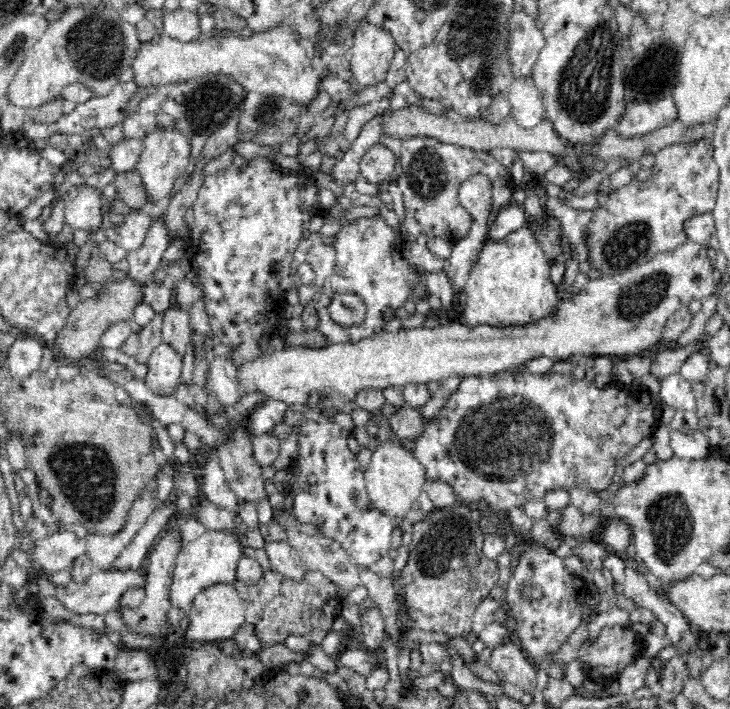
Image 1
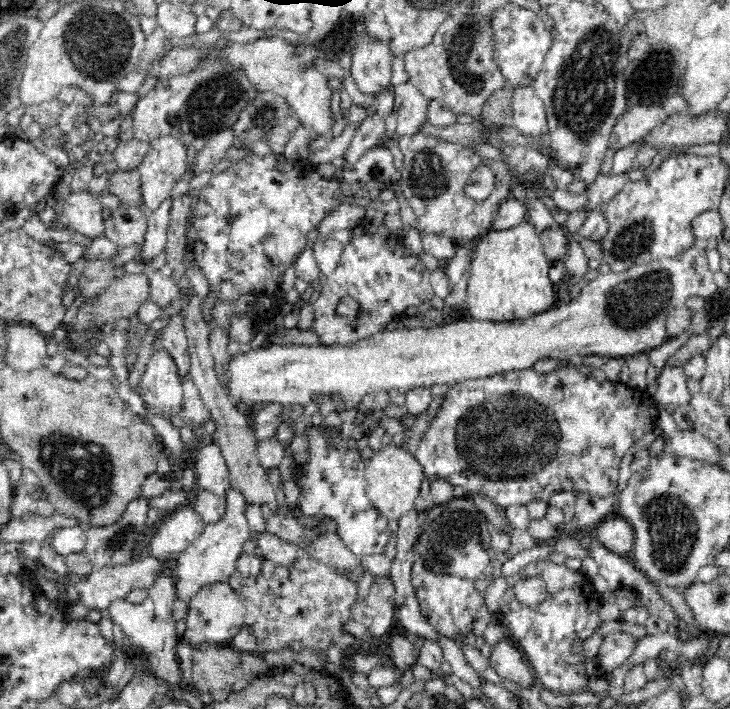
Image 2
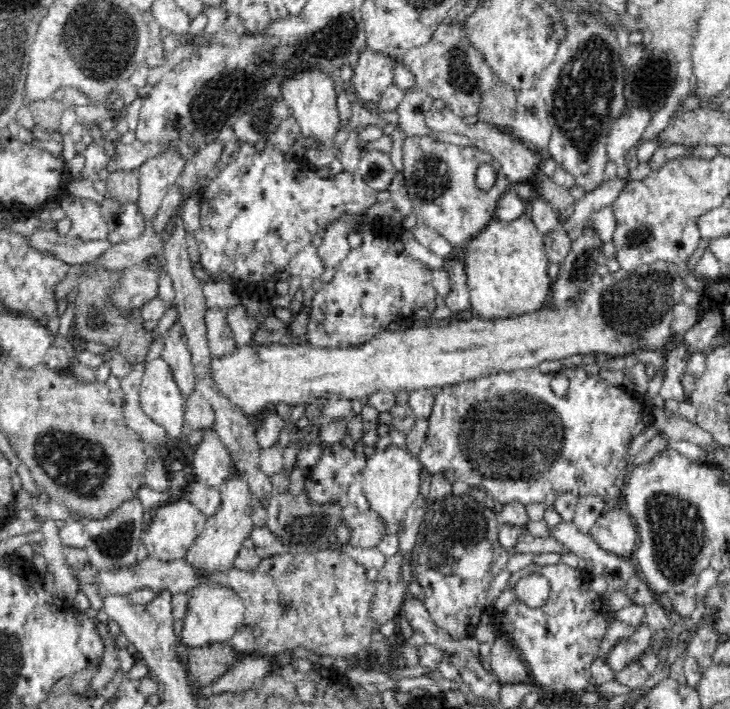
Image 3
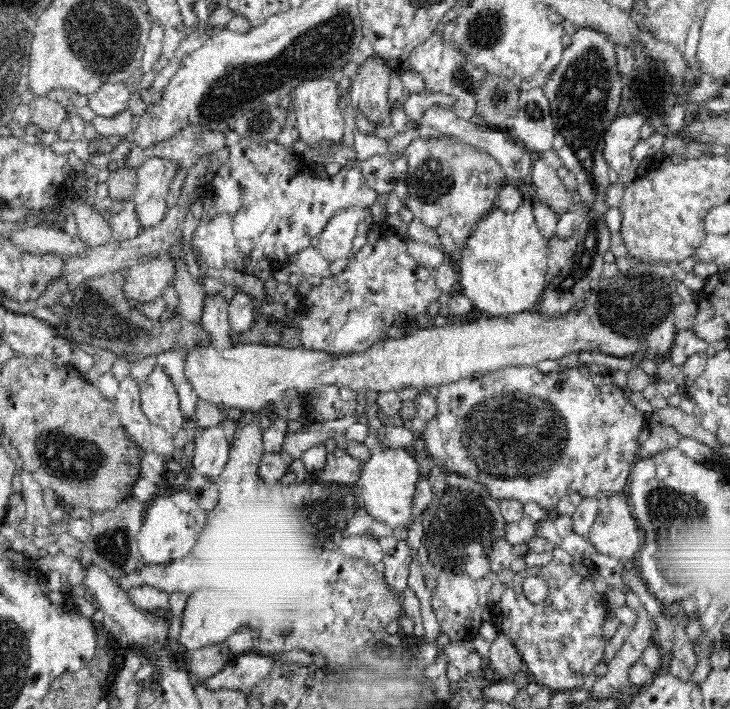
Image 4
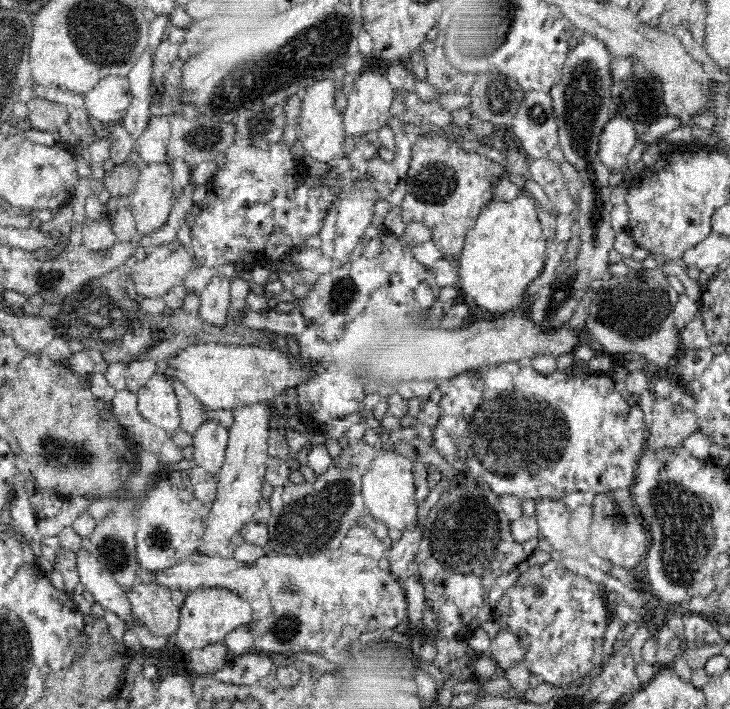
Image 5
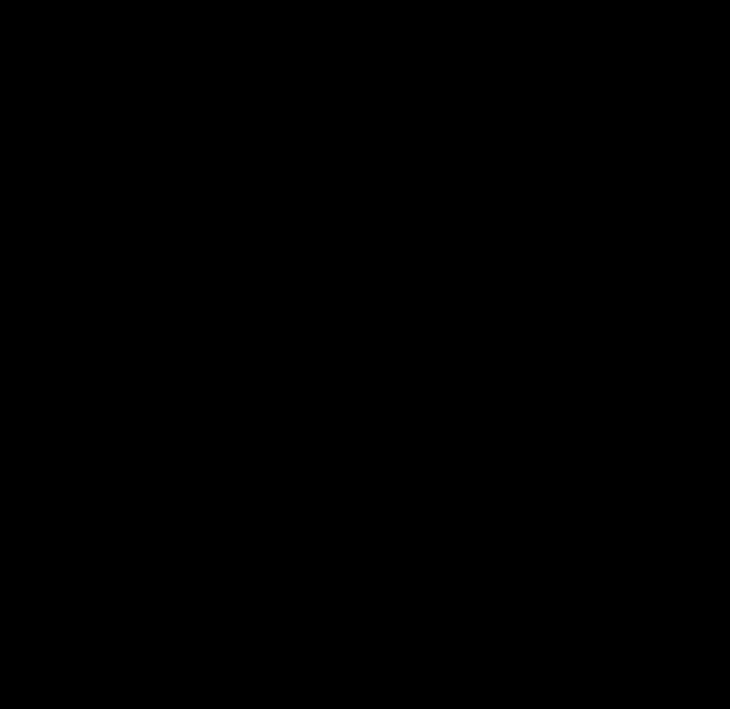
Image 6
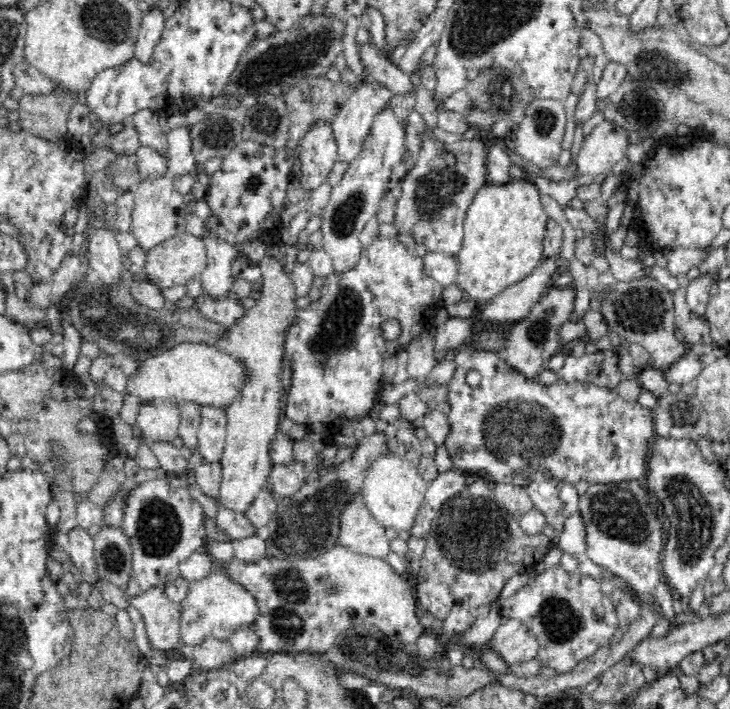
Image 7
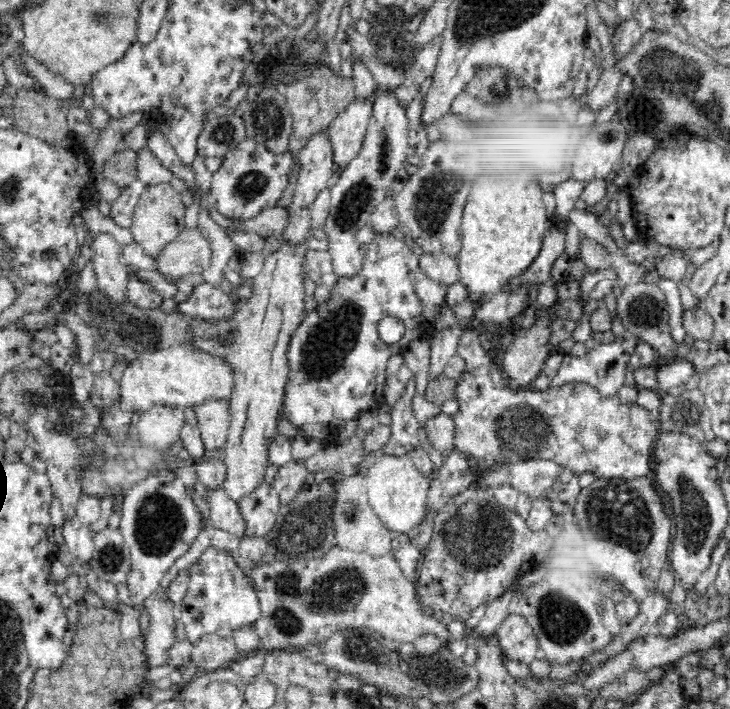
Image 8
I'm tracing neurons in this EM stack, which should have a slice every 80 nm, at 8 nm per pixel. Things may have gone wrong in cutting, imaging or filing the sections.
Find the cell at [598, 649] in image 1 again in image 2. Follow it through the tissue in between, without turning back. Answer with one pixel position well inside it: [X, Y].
[616, 649]

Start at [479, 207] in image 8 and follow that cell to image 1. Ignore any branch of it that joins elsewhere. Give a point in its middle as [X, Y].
[511, 284]

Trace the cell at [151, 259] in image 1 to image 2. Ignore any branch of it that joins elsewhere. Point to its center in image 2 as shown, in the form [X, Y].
[156, 237]

